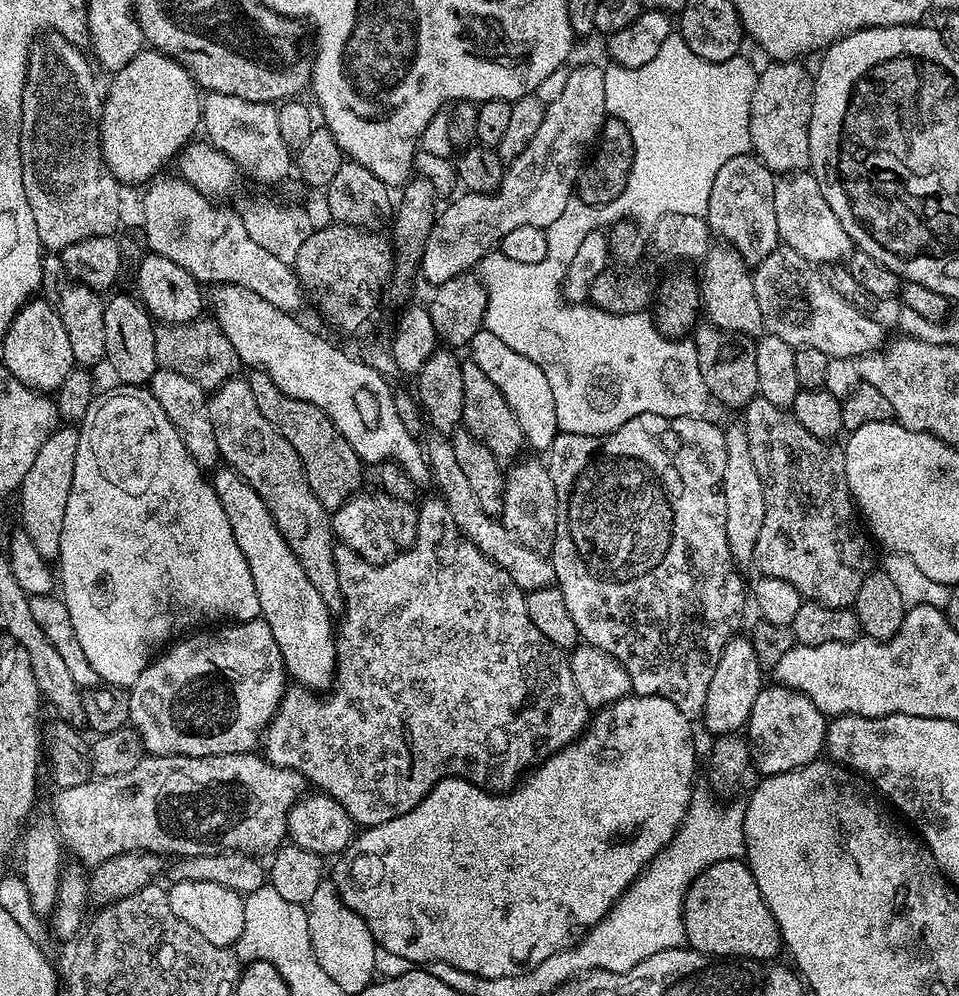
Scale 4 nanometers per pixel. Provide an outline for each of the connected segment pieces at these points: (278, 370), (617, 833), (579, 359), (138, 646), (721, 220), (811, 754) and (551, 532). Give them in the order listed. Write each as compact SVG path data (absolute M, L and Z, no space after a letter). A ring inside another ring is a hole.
M217 284L211 292L211 315L226 334L226 338L230 338L230 346L234 346L241 361L247 367L249 364L249 369L265 372L278 386L278 390L302 402L318 406L318 410L322 410L332 419L334 426L344 435L346 442L350 442L350 446L360 455L365 465L376 466L381 462L391 462L406 470L406 474L410 474L417 486L429 483L430 469L425 449L421 441L412 436L410 430L406 430L406 426L402 426L401 420L398 419L398 410L394 410L394 392L393 389L388 389L389 381L385 377L374 371L363 359L355 360L354 357L347 356L342 349L335 348L330 341L315 336L306 325L296 321L297 317L293 313L270 306L270 302L266 302L266 298L258 298L254 290L246 290L233 284Z
M629 694L615 704L597 711L583 735L565 748L553 751L549 755L552 757L545 764L537 763L536 773L525 782L524 788L517 787L515 790L497 794L487 787L471 784L468 780L440 780L426 793L424 801L414 806L414 810L410 810L405 816L387 820L384 824L365 827L361 831L364 833L361 836L359 833L353 839L335 861L336 892L346 907L363 918L377 945L400 960L409 960L412 963L409 965L432 966L439 962L441 965L448 964L487 980L515 976L518 969L529 961L539 962L555 952L563 952L573 947L589 928L593 928L607 916L620 897L631 889L636 877L675 838L680 822L688 812L688 803L692 801L692 779L696 776L696 748L692 745L692 728L688 724L691 724L689 717L683 716L678 706L674 706L674 702L661 696Z
M576 198L569 200L566 210L562 210L558 222L546 229L548 256L542 262L523 264L507 260L498 250L483 256L478 265L478 279L484 284L488 295L488 305L484 315L484 328L498 334L510 350L518 350L534 366L546 374L550 390L554 390L554 406L558 418L559 431L569 436L604 436L625 424L630 418L642 414L659 416L698 416L710 404L708 384L704 380L704 370L696 357L696 349L691 343L680 344L679 339L669 338L660 331L651 315L640 313L615 316L593 306L585 307L580 321L568 329L556 325L556 298L564 284L565 265L575 254L576 243L572 241L572 228L593 231L592 220L596 212L586 208L576 208Z
M124 391L128 392L108 396L101 404L99 401L91 409L92 417L88 420L88 429L80 432L78 450L74 458L74 476L70 482L70 494L66 498L62 534L58 541L58 547L60 547L58 584L59 587L60 584L64 587L62 599L70 616L70 622L74 626L74 634L82 646L82 654L86 654L86 662L94 666L101 681L108 686L119 686L118 684L130 686L157 655L156 647L163 640L171 641L177 634L183 633L185 631L183 628L187 624L196 624L199 620L243 622L255 620L260 616L260 603L254 586L254 578L250 574L250 566L246 566L246 558L242 558L242 550L238 550L238 542L234 542L234 534L230 530L230 518L226 518L226 510L222 510L222 502L218 502L218 494L212 489L202 469L189 456L178 430L174 430L162 406L158 406L158 402L147 395L139 396L136 393L139 391Z
M752 154L730 158L714 178L706 213L708 226L752 266L769 259L772 251L782 244L782 212L776 209L776 180L774 173Z
M773 683L772 688L761 687L754 710L746 725L746 736L750 741L751 759L760 760L761 773L795 772L813 763L819 752L826 748L829 721L823 712L801 692L794 692L782 684Z
M524 460L511 465L504 477L504 510L502 523L522 546L535 552L547 553L551 549L556 536L556 515L561 515L562 505L556 494L556 487L547 467L536 460Z

